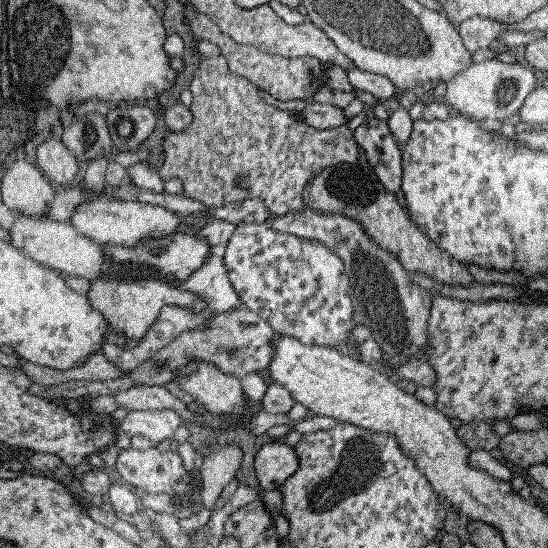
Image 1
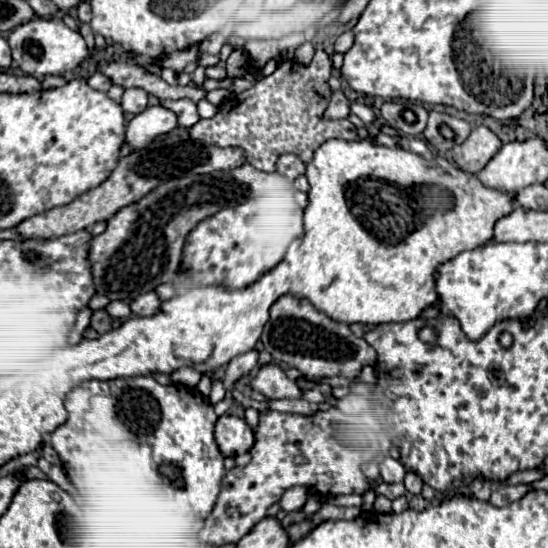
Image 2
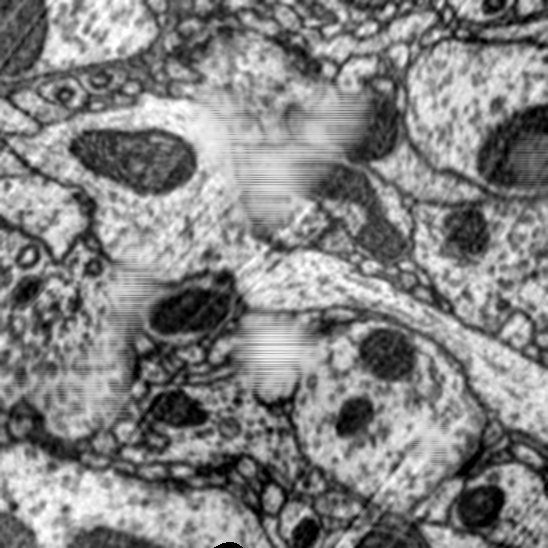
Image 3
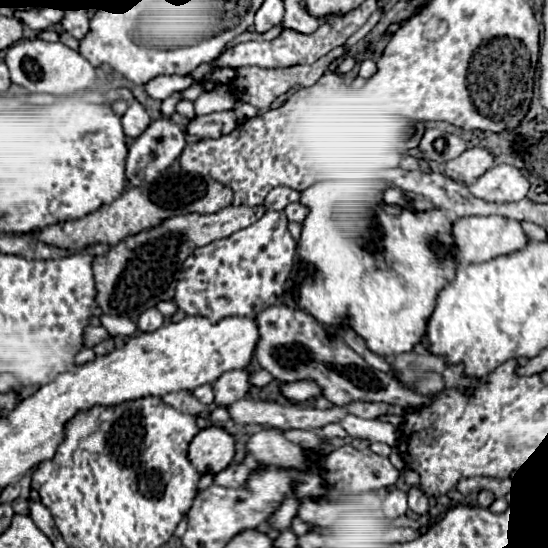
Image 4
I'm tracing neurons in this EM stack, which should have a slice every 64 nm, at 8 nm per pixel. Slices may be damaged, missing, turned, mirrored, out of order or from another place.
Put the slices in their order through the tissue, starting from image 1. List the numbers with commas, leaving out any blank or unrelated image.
1, 4, 2, 3

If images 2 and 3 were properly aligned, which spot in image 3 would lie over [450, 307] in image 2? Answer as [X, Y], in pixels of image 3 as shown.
[84, 238]

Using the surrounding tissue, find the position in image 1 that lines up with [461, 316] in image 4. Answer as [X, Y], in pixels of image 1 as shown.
[64, 313]

